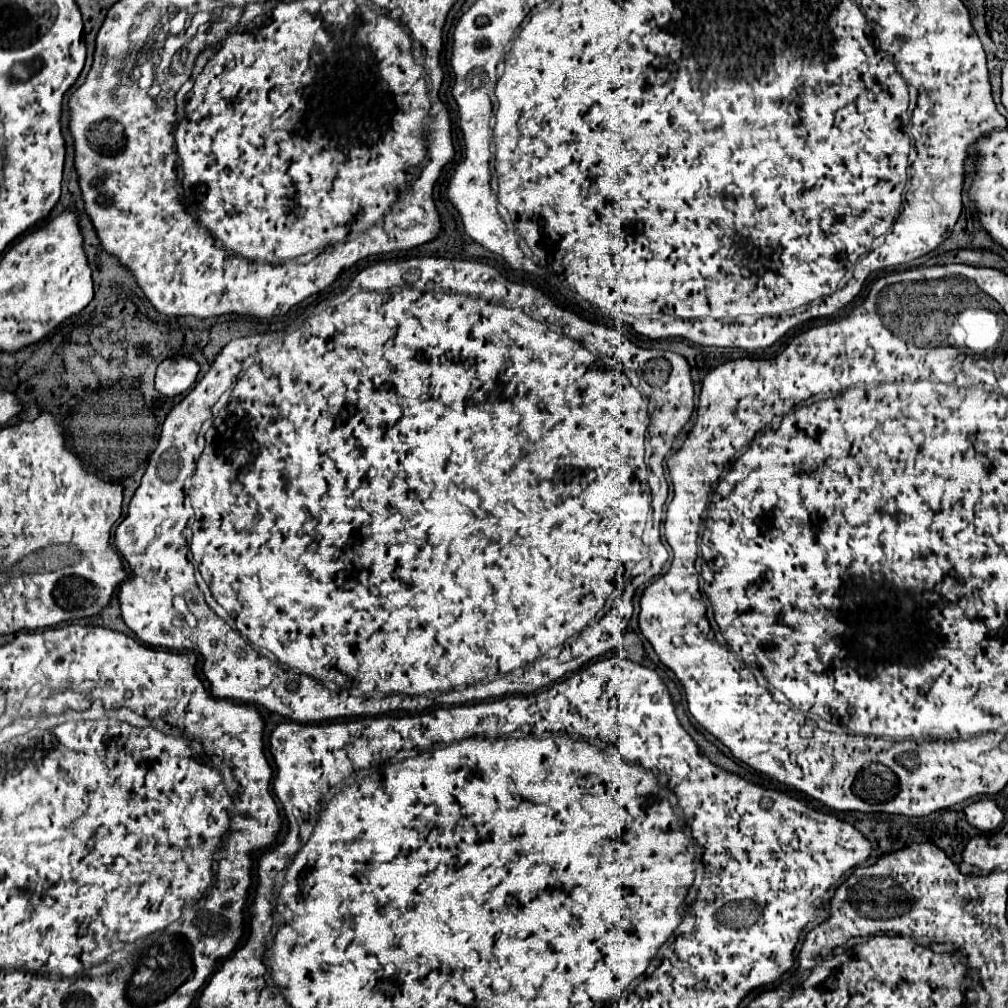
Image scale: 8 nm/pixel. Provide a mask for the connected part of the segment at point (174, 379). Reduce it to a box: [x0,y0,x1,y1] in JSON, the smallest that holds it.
[156,357,200,397]

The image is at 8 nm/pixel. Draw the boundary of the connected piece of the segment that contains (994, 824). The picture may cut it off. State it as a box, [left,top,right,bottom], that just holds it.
[966,799,1004,833]

